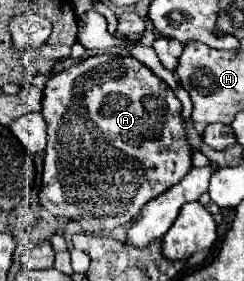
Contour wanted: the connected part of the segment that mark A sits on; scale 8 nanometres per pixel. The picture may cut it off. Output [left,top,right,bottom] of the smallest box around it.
[39,55,193,235]

